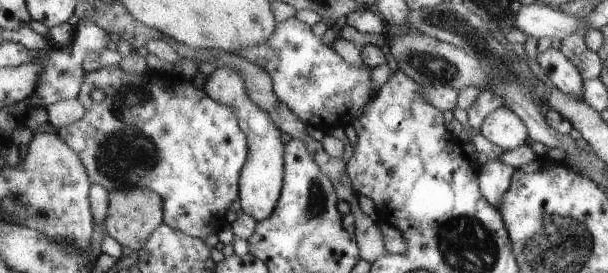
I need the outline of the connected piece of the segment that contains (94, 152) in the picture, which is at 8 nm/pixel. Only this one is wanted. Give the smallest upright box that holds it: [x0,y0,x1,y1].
[57,65,248,239]

